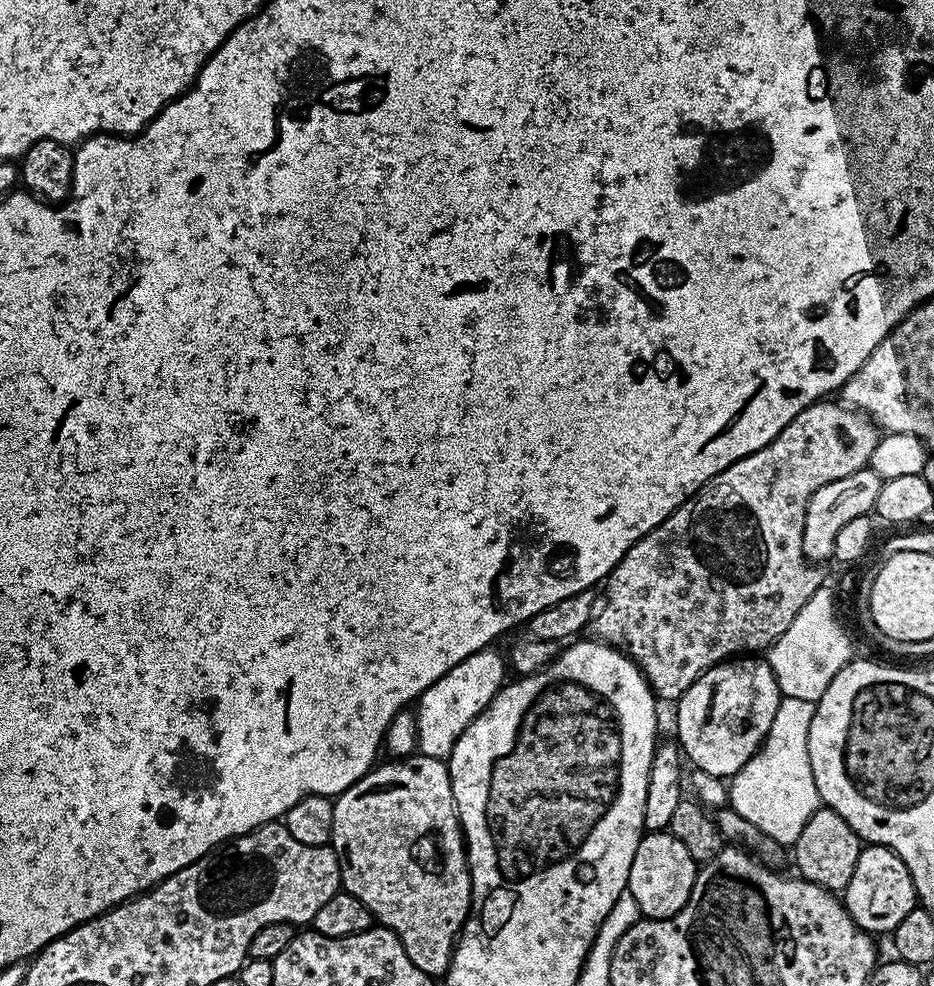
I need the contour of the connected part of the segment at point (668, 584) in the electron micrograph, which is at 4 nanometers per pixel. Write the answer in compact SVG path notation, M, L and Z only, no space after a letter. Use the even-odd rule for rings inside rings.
M817 402L802 414L798 414L788 425L774 437L768 445L738 462L734 462L726 470L722 470L713 480L707 480L700 489L689 498L681 508L675 508L664 521L661 522L650 534L646 534L634 546L630 546L628 553L614 566L614 570L606 577L603 585L604 596L608 601L599 605L598 611L592 617L590 632L595 639L619 648L621 652L635 660L641 672L652 687L653 693L661 701L679 701L680 695L699 678L706 669L725 660L735 657L740 653L756 654L767 650L776 643L777 638L784 633L786 626L798 618L798 610L806 606L808 599L825 583L823 567L813 566L804 556L802 550L802 530L806 526L806 506L814 494L814 490L822 490L830 482L838 482L838 478L846 478L846 474L854 474L858 470L869 467L874 454L874 446L879 442L882 432L876 427L867 414L854 408L849 408L843 403L828 404L832 402Z

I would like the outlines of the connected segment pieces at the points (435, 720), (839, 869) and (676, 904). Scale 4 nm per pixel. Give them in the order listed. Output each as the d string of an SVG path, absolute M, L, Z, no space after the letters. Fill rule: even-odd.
M489 646L470 654L470 658L458 662L458 666L451 668L420 695L414 708L419 755L447 761L462 730L466 730L466 726L470 726L470 722L474 722L474 718L478 718L478 714L482 714L482 710L486 710L486 706L490 706L492 699L500 693L506 683L506 660L494 649L495 647Z
M821 806L808 819L802 834L798 834L798 842L794 846L797 868L795 871L803 879L822 886L828 892L843 893L844 887L854 874L854 866L858 866L861 847L860 836L854 834L854 830L850 830L846 821L838 818L834 810Z
M648 832L641 835L640 845L634 854L634 862L630 866L628 887L626 891L638 902L641 917L650 920L668 920L690 898L690 890L696 881L697 861L690 858L686 846L678 842L671 832Z

